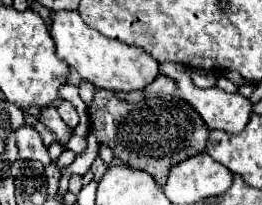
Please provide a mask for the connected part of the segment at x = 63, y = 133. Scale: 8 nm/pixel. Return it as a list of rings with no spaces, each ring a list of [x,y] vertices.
[[[49,105],[49,109],[41,109],[39,119],[59,137],[59,139],[69,139],[71,129],[61,121],[61,117],[57,115],[57,109],[53,105]]]

